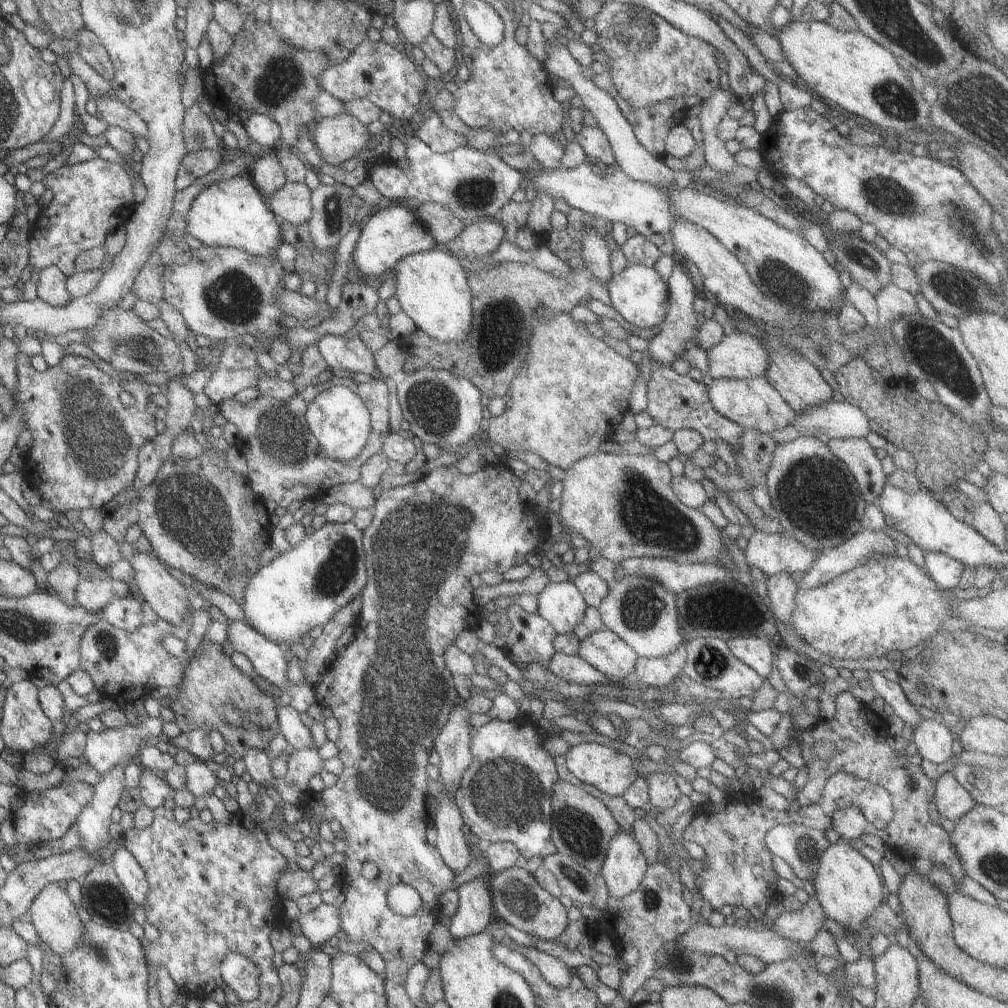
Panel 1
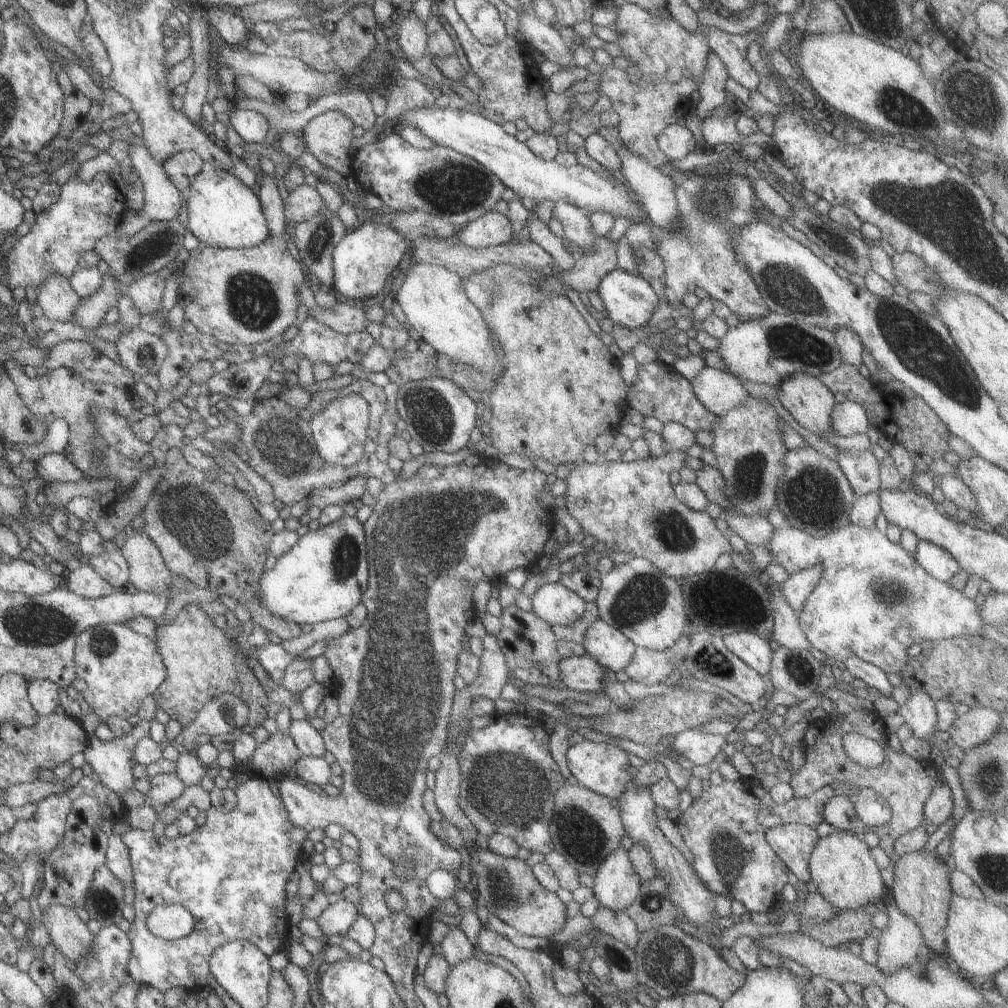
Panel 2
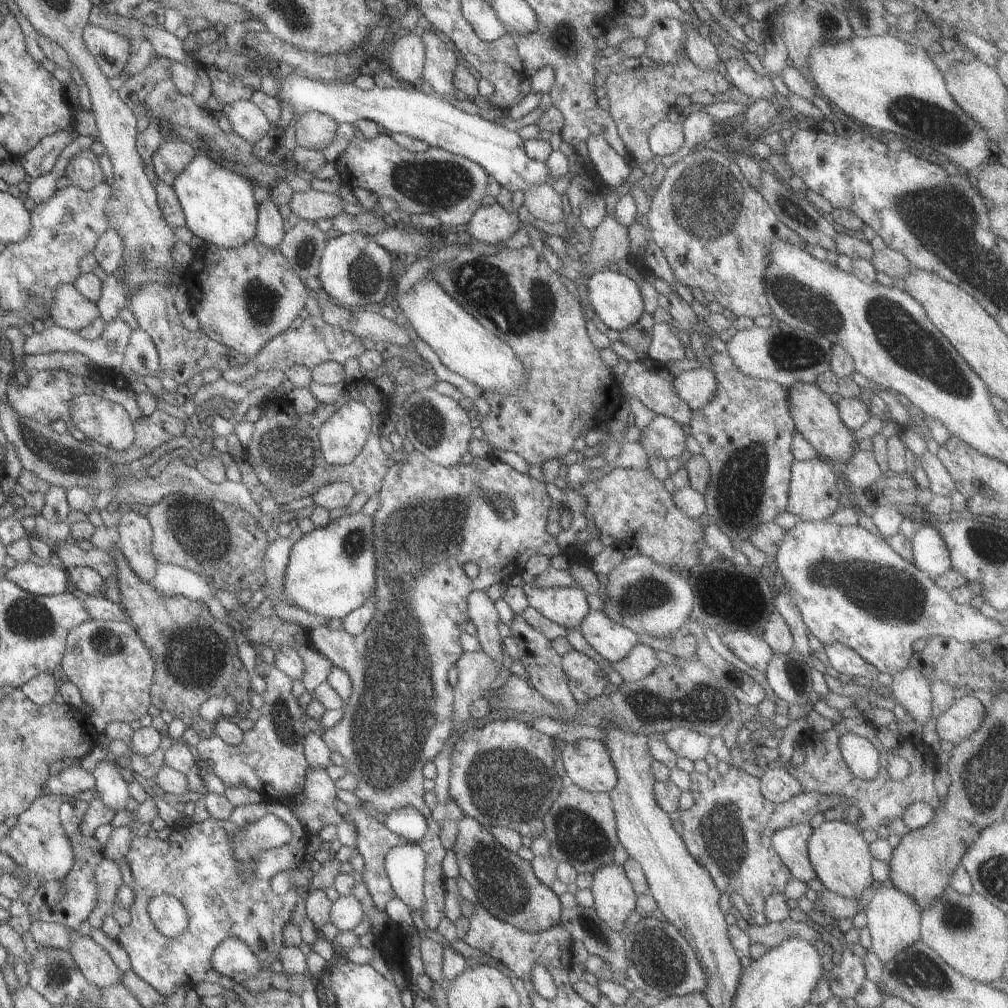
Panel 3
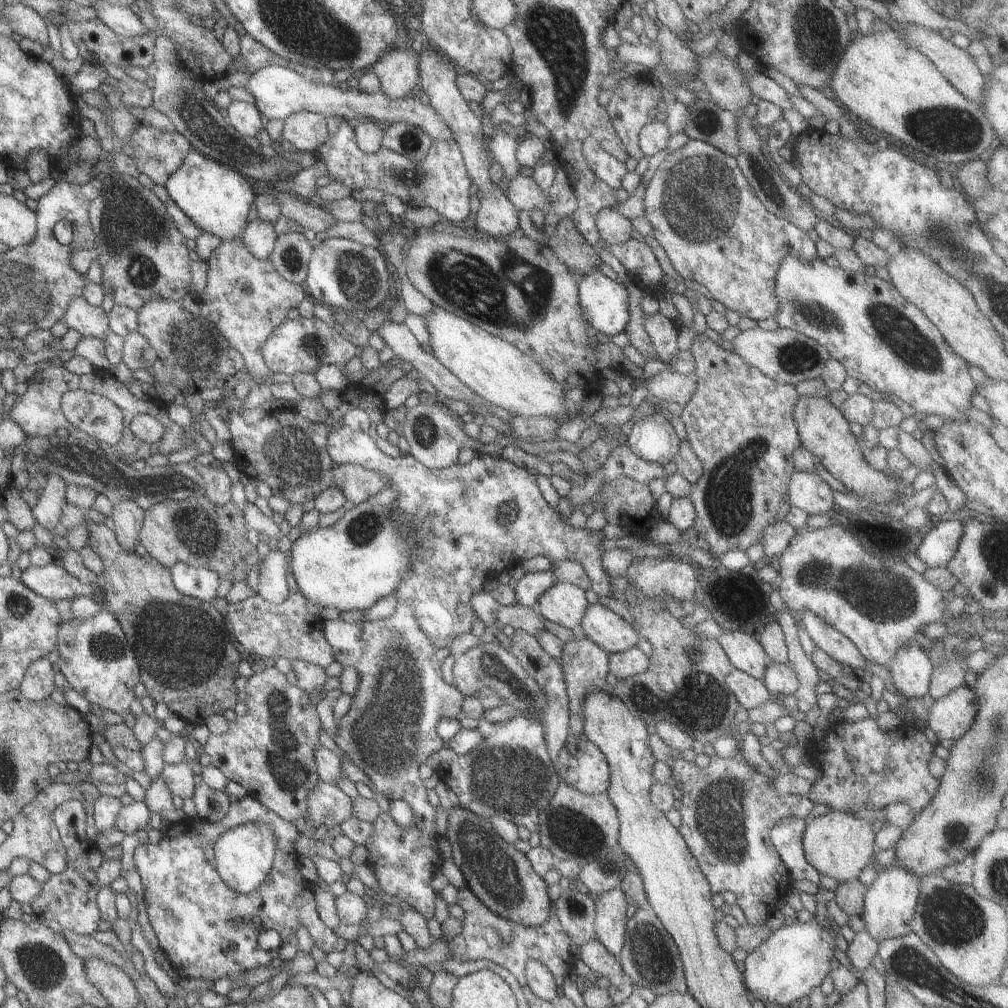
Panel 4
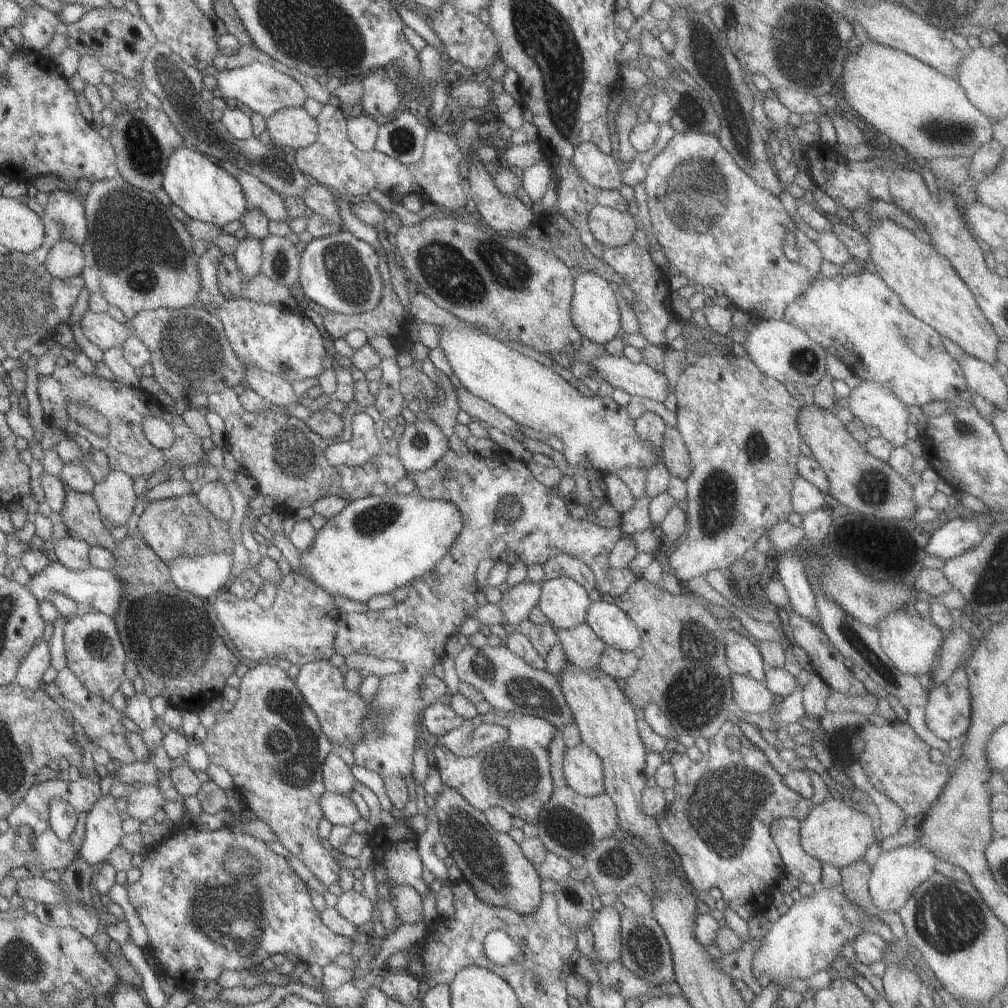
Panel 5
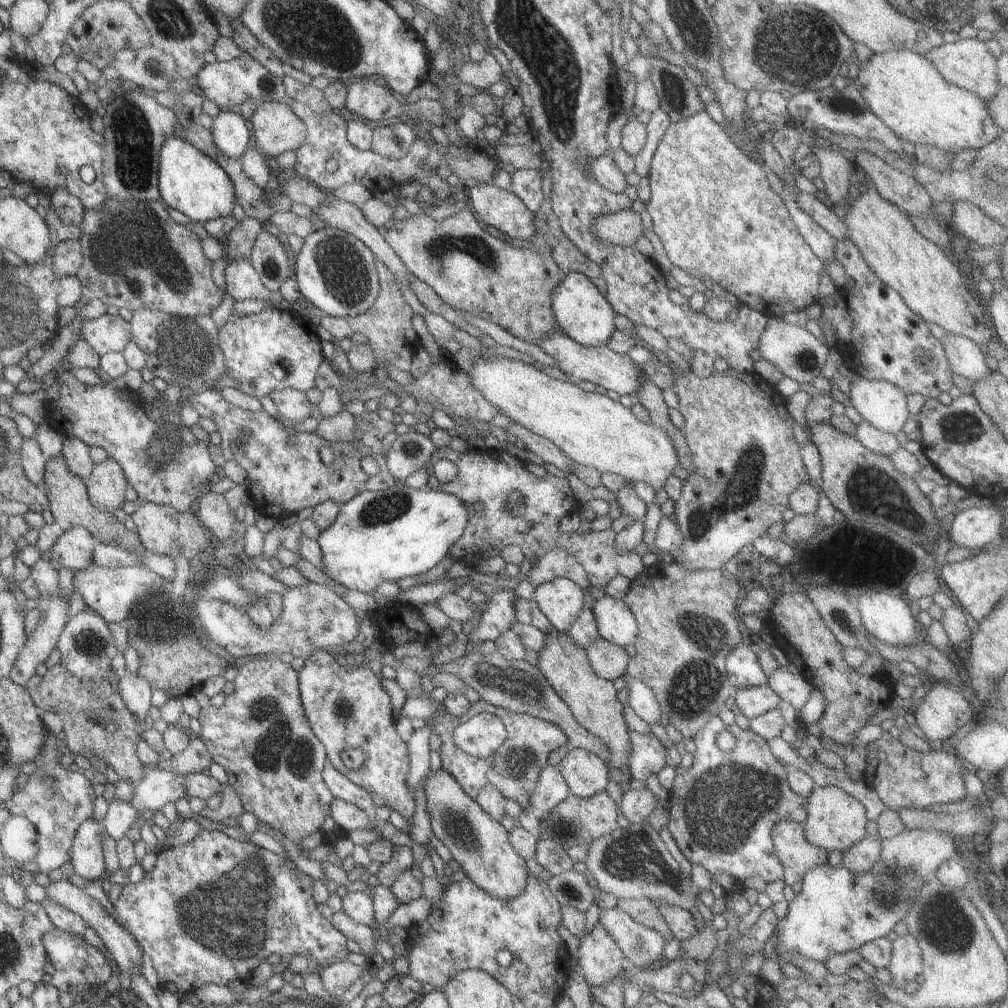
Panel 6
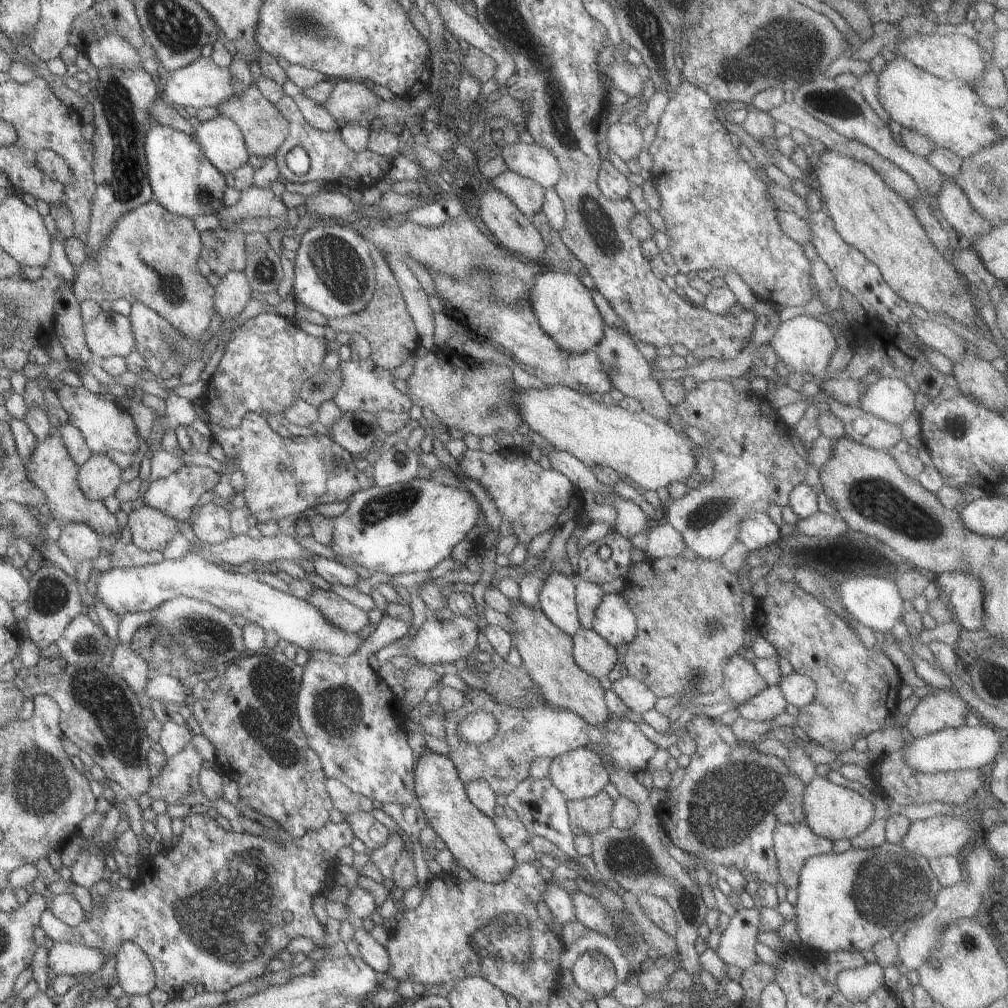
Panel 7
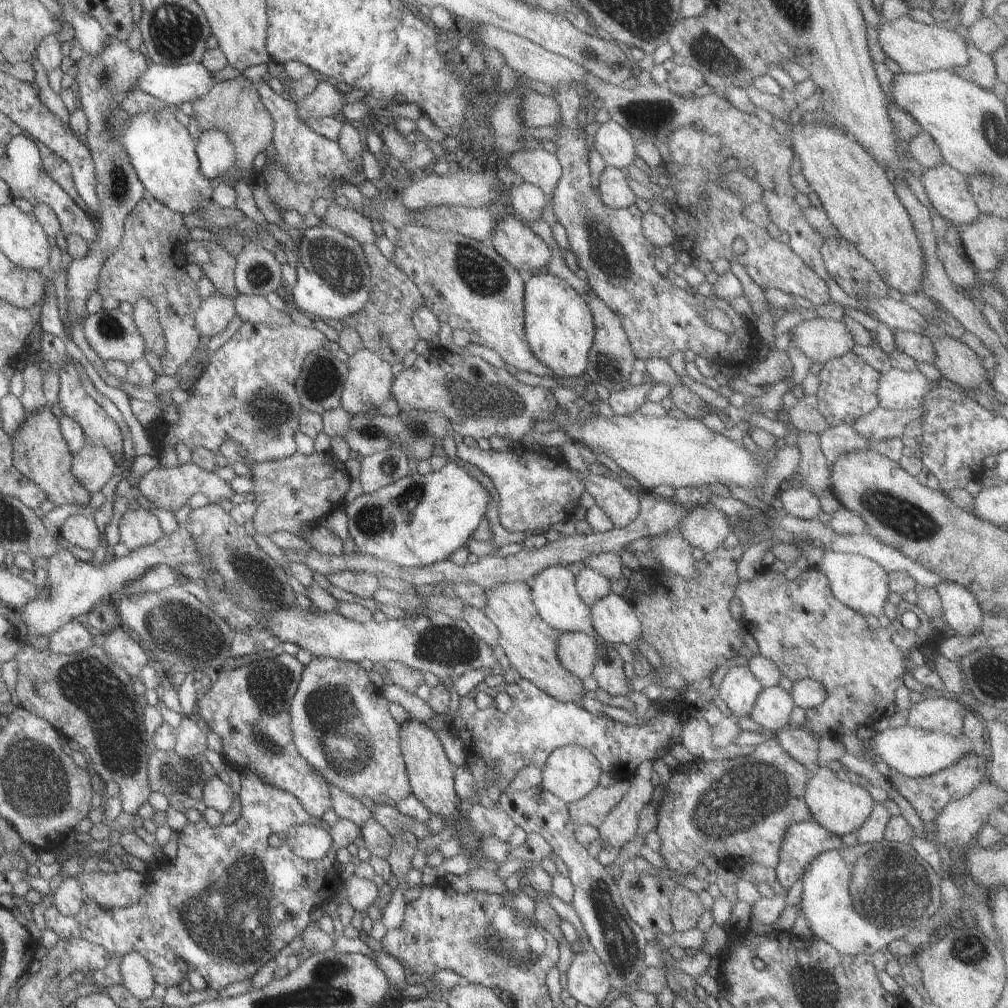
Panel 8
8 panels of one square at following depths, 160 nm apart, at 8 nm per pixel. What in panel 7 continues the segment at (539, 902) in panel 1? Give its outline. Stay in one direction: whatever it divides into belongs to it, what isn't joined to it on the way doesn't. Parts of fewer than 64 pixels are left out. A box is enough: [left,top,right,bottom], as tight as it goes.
[414,749,514,885]

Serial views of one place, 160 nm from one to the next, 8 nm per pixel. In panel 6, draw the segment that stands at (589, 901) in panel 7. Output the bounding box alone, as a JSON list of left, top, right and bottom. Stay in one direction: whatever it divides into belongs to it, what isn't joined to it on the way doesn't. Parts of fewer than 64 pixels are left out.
[597,907,665,966]

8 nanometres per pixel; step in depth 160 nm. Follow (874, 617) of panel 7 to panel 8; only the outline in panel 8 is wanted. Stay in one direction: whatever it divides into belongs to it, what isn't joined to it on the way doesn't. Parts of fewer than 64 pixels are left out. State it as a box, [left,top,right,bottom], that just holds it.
[817,549,889,617]

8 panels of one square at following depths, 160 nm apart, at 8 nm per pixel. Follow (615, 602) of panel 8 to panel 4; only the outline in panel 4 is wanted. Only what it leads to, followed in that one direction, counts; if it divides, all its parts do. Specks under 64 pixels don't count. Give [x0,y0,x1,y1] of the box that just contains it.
[579,603,639,655]

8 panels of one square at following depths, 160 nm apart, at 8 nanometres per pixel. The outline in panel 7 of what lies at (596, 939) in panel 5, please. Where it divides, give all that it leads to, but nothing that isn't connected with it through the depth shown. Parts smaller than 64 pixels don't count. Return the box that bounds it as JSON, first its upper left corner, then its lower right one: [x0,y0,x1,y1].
[569,952,616,999]

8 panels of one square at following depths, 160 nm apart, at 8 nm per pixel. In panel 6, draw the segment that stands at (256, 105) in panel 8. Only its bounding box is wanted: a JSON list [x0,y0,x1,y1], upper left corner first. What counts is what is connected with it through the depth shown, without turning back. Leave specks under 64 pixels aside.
[246,101,305,160]

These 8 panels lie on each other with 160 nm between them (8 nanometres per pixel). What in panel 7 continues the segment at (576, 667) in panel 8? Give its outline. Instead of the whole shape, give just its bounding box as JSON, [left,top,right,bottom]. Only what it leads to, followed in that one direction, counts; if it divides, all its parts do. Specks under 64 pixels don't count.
[570,628,620,680]

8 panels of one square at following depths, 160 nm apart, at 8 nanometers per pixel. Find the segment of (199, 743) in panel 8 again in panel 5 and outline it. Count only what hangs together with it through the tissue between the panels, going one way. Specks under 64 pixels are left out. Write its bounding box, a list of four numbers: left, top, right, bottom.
[125,784,166,822]

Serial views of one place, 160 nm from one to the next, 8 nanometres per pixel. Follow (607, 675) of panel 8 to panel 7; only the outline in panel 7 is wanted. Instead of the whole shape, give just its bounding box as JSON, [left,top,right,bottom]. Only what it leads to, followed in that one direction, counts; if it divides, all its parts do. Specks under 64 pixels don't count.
[610,675,658,715]

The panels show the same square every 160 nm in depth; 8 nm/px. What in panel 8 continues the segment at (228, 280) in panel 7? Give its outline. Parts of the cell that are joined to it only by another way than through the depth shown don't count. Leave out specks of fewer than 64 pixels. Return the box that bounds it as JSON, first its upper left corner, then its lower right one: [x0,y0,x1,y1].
[193,292,235,338]

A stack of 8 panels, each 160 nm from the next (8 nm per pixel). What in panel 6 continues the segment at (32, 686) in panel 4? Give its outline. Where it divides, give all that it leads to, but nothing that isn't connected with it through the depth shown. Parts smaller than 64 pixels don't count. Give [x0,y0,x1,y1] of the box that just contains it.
[7,555,69,685]

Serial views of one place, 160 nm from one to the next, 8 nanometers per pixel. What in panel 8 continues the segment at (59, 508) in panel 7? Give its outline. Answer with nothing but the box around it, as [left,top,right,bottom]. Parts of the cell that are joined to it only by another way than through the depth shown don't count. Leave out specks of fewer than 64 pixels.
[9,408,90,506]

